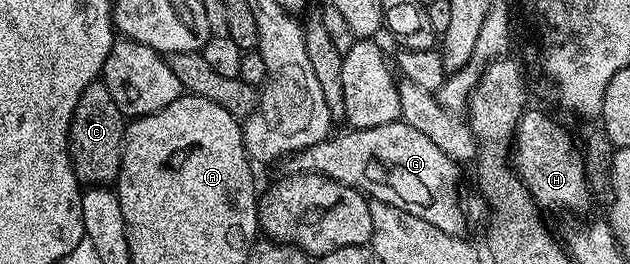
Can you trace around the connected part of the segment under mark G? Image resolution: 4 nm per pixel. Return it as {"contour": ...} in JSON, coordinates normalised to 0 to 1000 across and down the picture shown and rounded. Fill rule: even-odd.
{"contour":[[[640,451],[621,458],[606,481],[586,489],[554,485],[541,519],[522,511],[506,534],[497,564],[483,564],[456,598],[456,652],[463,663],[503,655],[508,670],[522,670],[525,686],[543,693],[557,716],[568,716],[579,739],[589,739],[606,769],[619,769],[625,784],[638,784],[651,799],[651,814],[663,814],[663,830],[676,830],[676,845],[689,845],[695,875],[708,875],[722,898],[732,894],[737,867],[737,792],[724,750],[724,682],[730,670],[732,629],[711,598],[676,511],[657,496]]]}

